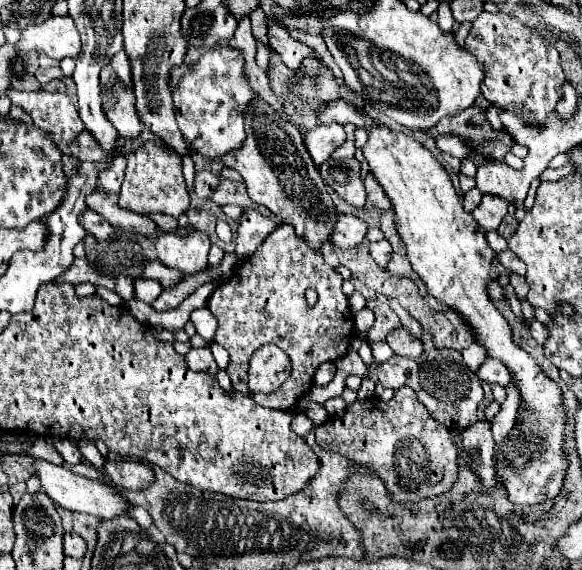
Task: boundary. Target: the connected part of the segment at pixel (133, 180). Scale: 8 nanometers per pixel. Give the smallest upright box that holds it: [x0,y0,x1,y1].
[120,142,190,218]

